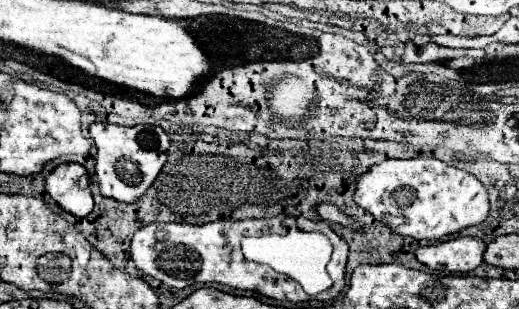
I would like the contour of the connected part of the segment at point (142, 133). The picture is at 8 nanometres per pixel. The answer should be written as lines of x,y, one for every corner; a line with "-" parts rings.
92,124
90,136
94,138
98,148
96,176
100,180
102,196
114,198
118,202
130,204
136,198
142,198
168,158
168,134
156,124
138,124
132,128
116,124

